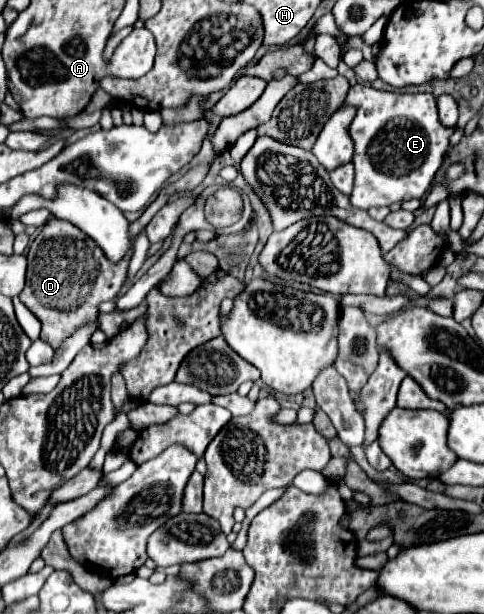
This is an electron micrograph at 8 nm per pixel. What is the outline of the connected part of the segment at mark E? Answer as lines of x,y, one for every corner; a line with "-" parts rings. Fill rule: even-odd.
355,85
343,105
355,107
357,115
349,125
355,143
355,187
351,205
369,209
379,205
421,199
435,179
453,135
453,127
443,127
437,113
437,101
431,93
395,93
379,91
369,85

